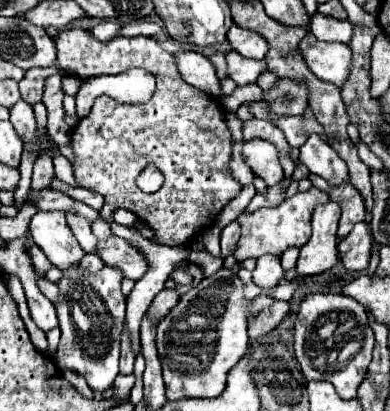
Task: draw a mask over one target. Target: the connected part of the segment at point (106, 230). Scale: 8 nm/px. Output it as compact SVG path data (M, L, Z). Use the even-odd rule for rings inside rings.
M96 220L92 222L91 229L93 234L98 239L107 239L108 237L112 236L112 232L110 229L109 223L104 220Z

